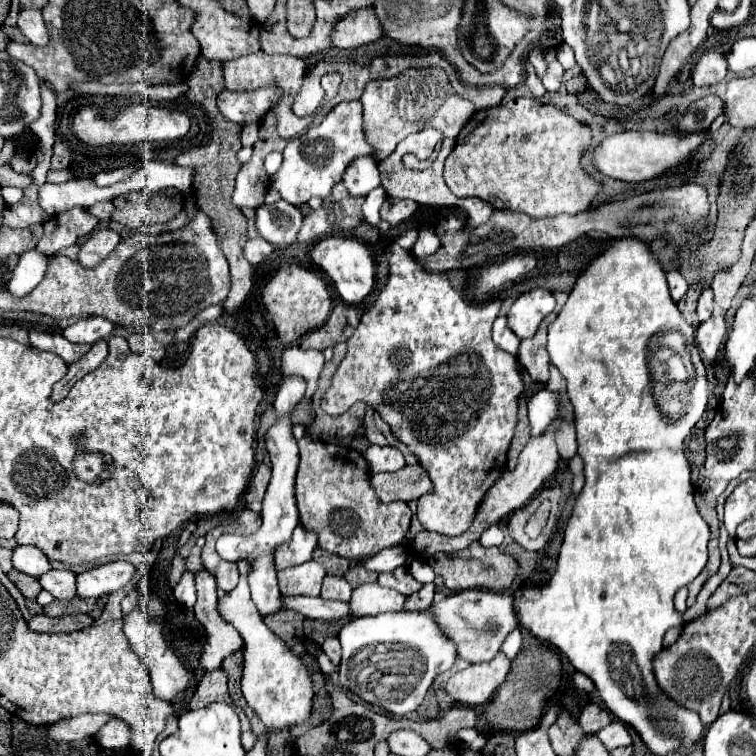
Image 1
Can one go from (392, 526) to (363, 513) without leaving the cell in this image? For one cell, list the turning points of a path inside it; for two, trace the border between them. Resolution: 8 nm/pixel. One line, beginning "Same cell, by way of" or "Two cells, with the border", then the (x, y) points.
Same cell, by way of (391, 527), (378, 529)

